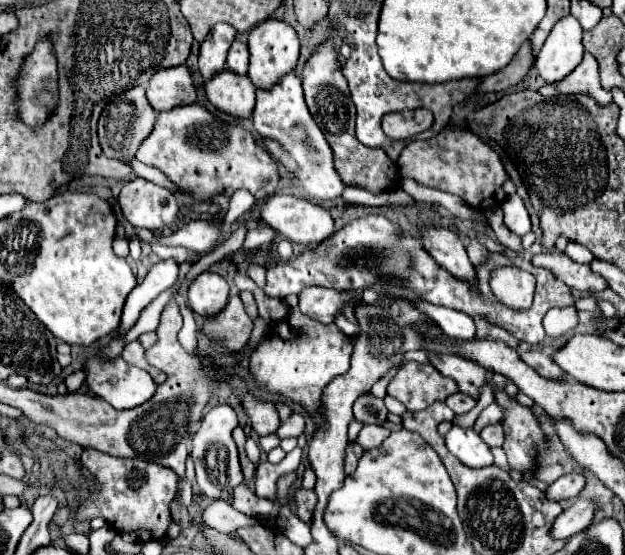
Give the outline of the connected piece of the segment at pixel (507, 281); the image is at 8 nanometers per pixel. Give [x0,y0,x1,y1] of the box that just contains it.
[490,266,536,310]

